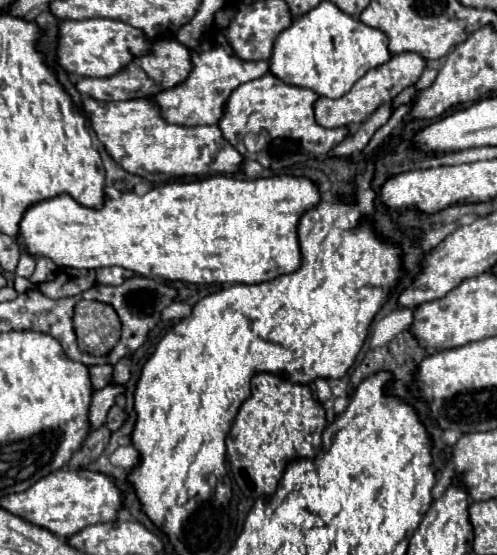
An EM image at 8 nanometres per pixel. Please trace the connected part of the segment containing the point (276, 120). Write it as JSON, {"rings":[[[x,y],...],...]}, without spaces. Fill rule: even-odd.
{"rings":[[[264,74],[256,80],[240,84],[224,104],[224,116],[218,124],[222,136],[244,156],[260,162],[264,168],[274,172],[294,166],[310,158],[326,156],[336,144],[346,138],[346,128],[322,128],[314,122],[312,104],[318,100],[318,94],[310,88],[296,88],[276,80],[272,74]],[[248,132],[260,132],[266,138],[266,148],[258,154],[248,154],[244,148],[244,136]]]}

